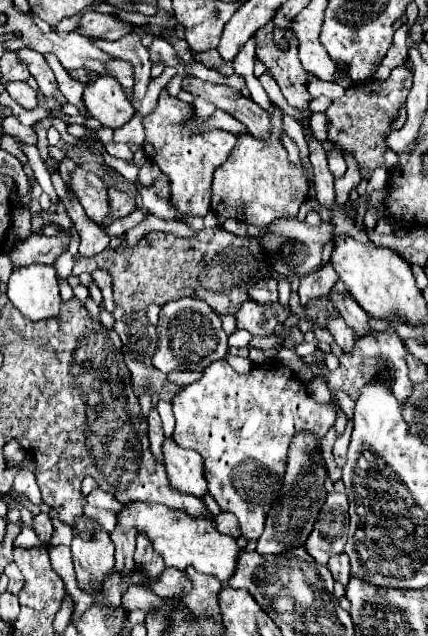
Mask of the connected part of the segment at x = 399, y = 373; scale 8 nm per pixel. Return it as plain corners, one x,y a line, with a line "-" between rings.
384,329
384,331
370,331
368,335
356,339
354,343
354,349
350,353
344,353
342,359
340,359
340,367
334,371
334,373
328,373
328,387
332,391
346,391
352,399
358,397
358,391
360,387
364,387
372,377
374,373
378,371
378,367
382,367
384,363
390,365
394,369
394,383
392,383
392,389
394,389
394,395
400,403
404,403
404,399
410,395
412,391
412,383
408,379
408,367
406,367
406,361
404,361
404,355
406,355
406,347
404,343
400,341
400,337
396,335
394,329

